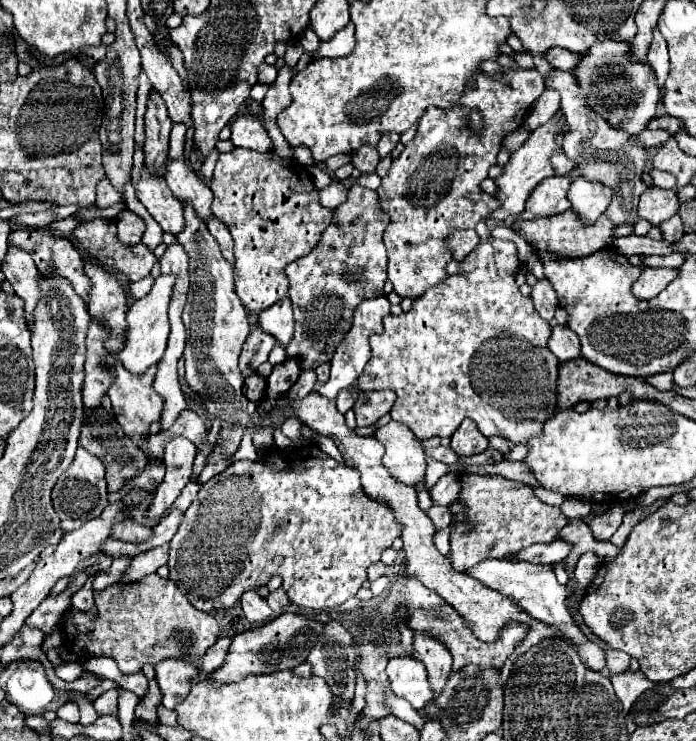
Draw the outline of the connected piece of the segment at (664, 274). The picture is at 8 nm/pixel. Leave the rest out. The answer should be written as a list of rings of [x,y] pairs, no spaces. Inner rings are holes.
[[[643,269],[639,279],[633,283],[633,295],[639,299],[653,299],[657,297],[669,281],[673,281],[673,275],[677,275],[675,269]]]

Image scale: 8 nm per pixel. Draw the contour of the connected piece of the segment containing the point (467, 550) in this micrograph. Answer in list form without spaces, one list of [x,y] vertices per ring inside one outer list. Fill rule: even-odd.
[[[469,471],[459,473],[461,479],[461,493],[457,503],[463,505],[463,517],[459,519],[457,515],[453,517],[451,525],[451,565],[455,571],[467,573],[471,567],[481,563],[483,559],[515,559],[517,553],[525,547],[531,547],[535,543],[551,543],[559,535],[559,531],[569,523],[569,519],[563,515],[559,507],[551,507],[543,503],[535,493],[533,487],[519,483],[519,481],[509,481],[501,475],[477,475]]]

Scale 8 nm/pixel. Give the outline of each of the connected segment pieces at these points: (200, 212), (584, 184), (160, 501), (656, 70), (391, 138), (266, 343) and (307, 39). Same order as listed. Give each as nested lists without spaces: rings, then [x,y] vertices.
[[[181,159],[167,163],[167,171],[165,171],[165,181],[169,185],[169,189],[173,191],[173,195],[181,201],[181,203],[189,203],[193,205],[195,213],[199,219],[209,221],[213,217],[211,213],[211,201],[213,201],[213,193],[211,189],[201,183],[195,175],[193,169],[189,169]]]
[[[575,177],[567,193],[567,199],[571,201],[571,209],[577,213],[577,217],[585,225],[593,225],[593,221],[597,221],[597,217],[605,213],[611,201],[611,191],[605,185]]]
[[[171,437],[165,443],[163,461],[167,465],[167,473],[163,483],[153,493],[153,501],[145,511],[145,519],[159,521],[173,505],[173,501],[181,495],[183,487],[191,481],[191,469],[197,447],[185,437]]]
[[[655,29],[655,37],[651,41],[649,53],[647,53],[647,65],[653,69],[653,75],[655,75],[659,89],[663,89],[665,77],[669,73],[669,57],[667,57],[667,43],[657,29]]]
[[[387,133],[385,137],[381,137],[381,141],[379,141],[379,145],[377,145],[379,157],[383,159],[383,157],[391,155],[391,151],[395,149],[395,145],[397,145],[397,143],[399,143],[399,135],[397,135],[397,133]]]
[[[257,329],[257,333],[251,333],[247,337],[241,357],[239,357],[241,375],[249,377],[249,373],[255,373],[255,369],[267,361],[267,355],[275,343],[277,343],[275,337],[269,333],[263,333],[263,329]]]
[[[307,27],[307,29],[305,29],[305,33],[301,33],[301,45],[303,45],[305,53],[309,53],[309,57],[311,57],[311,59],[315,59],[315,55],[317,55],[317,51],[319,51],[321,41],[319,41],[319,37],[317,37],[317,35]]]

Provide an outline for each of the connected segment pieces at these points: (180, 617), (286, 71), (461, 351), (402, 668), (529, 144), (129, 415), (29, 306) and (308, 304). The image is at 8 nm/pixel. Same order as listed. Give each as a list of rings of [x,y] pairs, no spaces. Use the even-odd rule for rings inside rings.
[[[157,573],[145,575],[135,583],[109,585],[101,591],[95,591],[93,597],[95,597],[93,601],[97,607],[97,615],[89,617],[89,613],[69,607],[61,617],[61,631],[65,635],[63,647],[69,653],[77,655],[81,663],[87,661],[89,657],[111,657],[117,661],[123,673],[137,673],[145,665],[157,665],[165,659],[181,659],[199,667],[207,649],[213,647],[215,641],[219,639],[219,623],[215,621],[215,617],[195,609],[171,579],[159,577]]]
[[[285,65],[283,69],[279,69],[277,81],[273,85],[269,85],[269,91],[263,99],[263,125],[265,125],[265,131],[267,131],[273,145],[279,149],[279,153],[283,157],[291,157],[291,149],[289,149],[289,143],[285,141],[283,133],[277,127],[277,115],[291,105],[291,95],[289,95],[291,77],[293,77],[291,67]]]
[[[489,239],[479,243],[479,247],[475,251],[471,251],[463,261],[461,261],[461,271],[457,275],[449,275],[449,281],[445,281],[445,285],[439,285],[437,289],[429,289],[429,293],[425,293],[425,297],[421,297],[421,301],[415,301],[409,313],[401,313],[401,315],[389,315],[385,317],[383,325],[385,331],[381,335],[373,335],[371,337],[371,359],[365,365],[361,377],[357,379],[357,385],[361,385],[361,389],[391,389],[397,393],[397,401],[395,407],[391,409],[391,419],[397,423],[407,425],[421,441],[429,439],[429,437],[451,437],[453,431],[461,425],[463,417],[473,419],[479,427],[479,431],[485,437],[505,437],[511,443],[527,443],[533,437],[541,437],[543,433],[543,425],[547,419],[551,419],[557,413],[557,371],[559,371],[559,361],[557,357],[547,349],[547,341],[551,337],[551,325],[547,321],[543,321],[539,317],[539,313],[533,307],[531,297],[523,297],[519,293],[519,287],[515,283],[515,273],[519,267],[519,259],[517,259],[517,247],[511,241],[497,241],[497,239]]]
[[[397,657],[389,659],[387,663],[387,675],[391,689],[397,697],[407,699],[413,709],[421,709],[429,697],[433,697],[433,691],[427,683],[425,665],[421,665],[419,659],[413,657]]]
[[[553,115],[547,123],[539,125],[535,131],[529,133],[529,139],[517,149],[511,153],[509,157],[509,163],[503,167],[503,175],[497,181],[497,187],[499,187],[499,193],[497,193],[497,199],[501,201],[501,209],[497,213],[493,213],[493,219],[497,221],[503,221],[503,219],[509,219],[509,217],[515,217],[519,215],[523,209],[525,209],[525,201],[529,199],[531,191],[547,177],[555,177],[555,169],[551,165],[551,157],[561,151],[561,145],[559,145],[559,137],[563,135],[563,127],[565,127],[565,121],[561,115]]]
[[[115,363],[113,371],[115,371],[115,381],[109,387],[107,395],[111,397],[115,417],[117,417],[119,425],[123,427],[125,435],[133,437],[133,441],[137,443],[141,435],[149,433],[149,423],[159,421],[159,417],[161,417],[161,405],[163,405],[163,401],[151,389],[151,383],[153,383],[153,377],[155,377],[155,367],[149,367],[147,373],[143,373],[143,375],[133,375],[133,373],[125,371],[121,363]]]
[[[9,245],[9,257],[5,257],[5,269],[1,271],[13,285],[15,293],[25,301],[27,329],[33,331],[33,313],[41,299],[41,279],[33,259],[27,253],[21,253],[21,249]]]
[[[353,185],[347,201],[337,207],[335,223],[323,231],[317,247],[285,269],[295,313],[295,335],[285,349],[287,357],[299,355],[303,359],[303,369],[329,361],[335,345],[339,345],[345,331],[349,331],[355,307],[365,299],[383,295],[387,249],[381,241],[381,233],[389,223],[389,215],[379,209],[377,199],[377,191]]]

